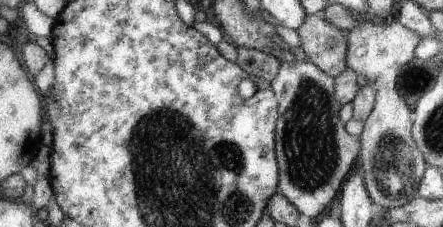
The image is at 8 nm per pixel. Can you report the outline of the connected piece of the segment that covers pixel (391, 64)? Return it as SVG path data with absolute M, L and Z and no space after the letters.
M395 19L387 23L361 23L349 31L347 67L355 71L355 75L365 77L365 81L375 85L375 103L359 135L361 147L359 165L355 171L359 173L363 187L377 209L403 207L415 199L419 181L427 169L427 163L411 137L411 109L397 93L399 67L415 59L415 47L419 41L421 37L415 35L415 31L401 27Z

